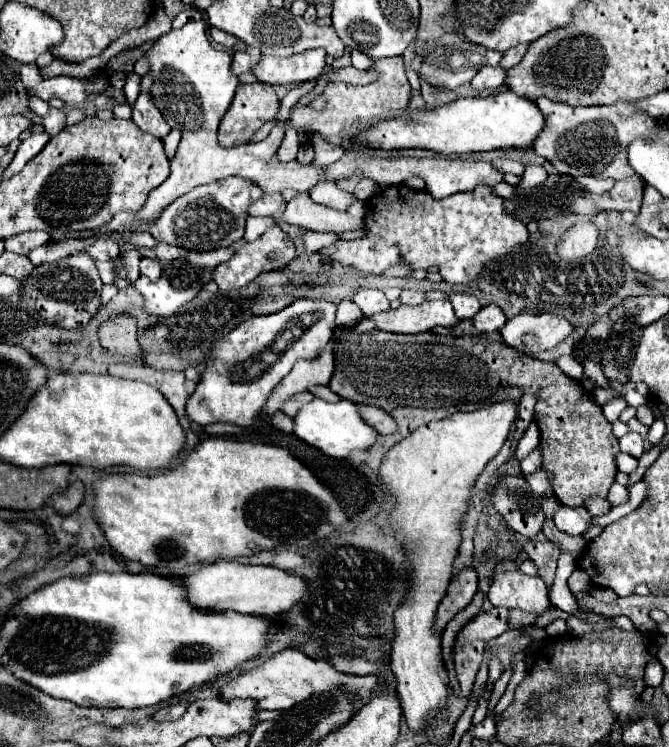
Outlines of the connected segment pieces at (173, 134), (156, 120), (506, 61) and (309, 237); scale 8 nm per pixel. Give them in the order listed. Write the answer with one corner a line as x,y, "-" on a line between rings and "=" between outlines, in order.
172,129
164,139
162,139
162,143
164,143
164,149
166,149
166,155
168,155
168,159
172,159
172,155
176,153
176,147
178,147
178,141
180,141
180,131
178,129
=
148,91
140,93
134,107
132,107
132,121
146,133
162,139
166,135
166,129
170,129
170,125
164,121
162,113
156,109
152,97
=
516,45
516,47
508,49
506,55
504,55
502,61
500,61
500,67
510,69
510,67
514,67
516,63
520,63
522,57
524,57
524,53
526,53
526,49
528,49
528,45
=
306,231
303,233
304,247
308,253
316,252
339,240
334,233

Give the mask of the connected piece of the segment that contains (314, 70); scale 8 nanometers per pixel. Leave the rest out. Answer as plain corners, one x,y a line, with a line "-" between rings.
310,49
290,57
270,57
264,55
260,63
252,69
258,81
268,85
284,85
284,83
304,83
318,79
326,67
326,51

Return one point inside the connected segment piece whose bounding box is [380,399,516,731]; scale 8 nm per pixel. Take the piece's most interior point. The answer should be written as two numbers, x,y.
430,472

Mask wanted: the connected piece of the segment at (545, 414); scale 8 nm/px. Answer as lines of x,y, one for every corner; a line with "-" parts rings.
336,331
338,335
338,345
336,345
336,371
332,375
332,381
330,381
330,389
334,393
338,393
342,399
348,399
348,401
354,401
354,403
360,403
360,405
374,405
374,407
380,407
384,411
392,411
396,407
422,407
422,409
438,409
438,407
450,407
450,405
456,405
456,403
478,403
478,401
484,401
490,397
490,391
500,391
508,385
514,385
518,387
522,393
532,393
536,395
536,407
534,407
534,423
538,425
538,431
540,431
540,443
538,443
538,449
542,453
542,467
546,469
546,473
552,477
552,489
554,489
554,497
562,503
562,505
568,505
568,507
582,507
588,503
588,499
592,497
606,497
608,495
608,489
610,485
614,483
614,477
618,473
616,469
616,453
620,451
618,447
618,439
612,435
612,425
606,421
604,413
602,413
602,407
596,405
592,393
584,391
584,387
580,387
580,381
574,381
570,379
568,375
564,375
554,363
546,363
546,361
540,361
540,359
534,359
534,357
528,357
528,355
522,355
518,353
516,349
508,347
506,343
498,343
498,341
490,341
486,337
454,337
454,335
436,335
436,333
418,333
418,335
396,335
396,333
386,333
386,331
372,331
372,333
366,333
366,335
354,335
354,333
348,333
348,331

